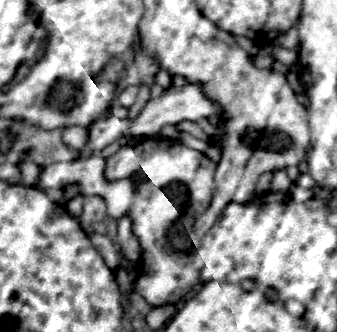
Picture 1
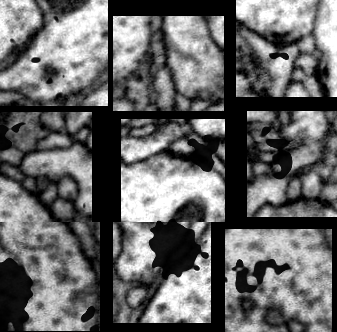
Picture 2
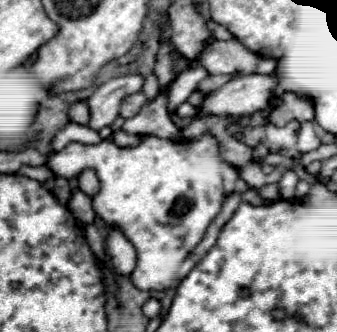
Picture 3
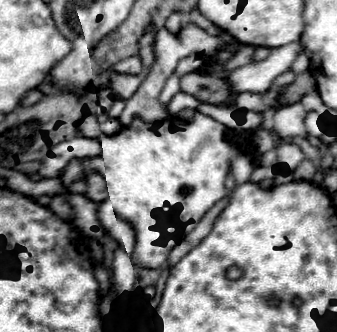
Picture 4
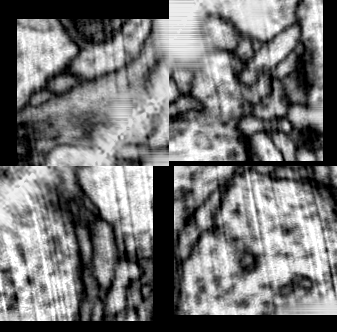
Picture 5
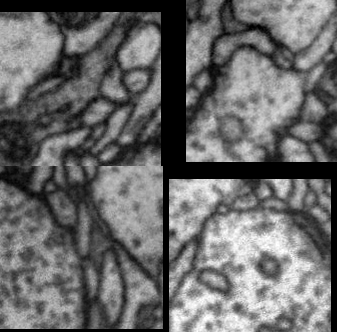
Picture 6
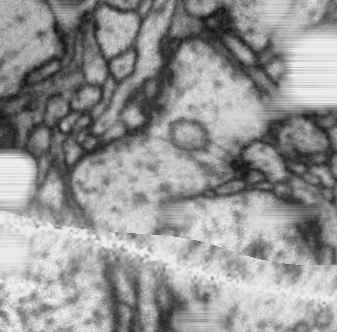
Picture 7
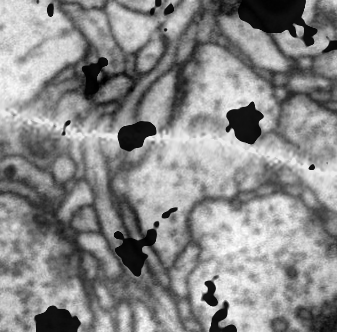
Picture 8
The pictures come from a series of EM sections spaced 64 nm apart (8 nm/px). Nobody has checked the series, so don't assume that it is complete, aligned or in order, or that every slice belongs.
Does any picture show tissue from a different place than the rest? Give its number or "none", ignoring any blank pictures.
none

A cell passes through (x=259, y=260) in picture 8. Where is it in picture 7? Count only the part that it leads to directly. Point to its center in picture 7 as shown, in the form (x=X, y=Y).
(x=267, y=331)

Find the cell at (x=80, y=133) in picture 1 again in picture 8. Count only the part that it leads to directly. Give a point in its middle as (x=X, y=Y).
(x=114, y=89)

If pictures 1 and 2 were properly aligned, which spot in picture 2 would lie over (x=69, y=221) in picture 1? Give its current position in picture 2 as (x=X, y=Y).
(x=40, y=207)

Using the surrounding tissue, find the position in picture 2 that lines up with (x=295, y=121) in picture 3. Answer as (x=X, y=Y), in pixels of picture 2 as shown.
(x=317, y=116)

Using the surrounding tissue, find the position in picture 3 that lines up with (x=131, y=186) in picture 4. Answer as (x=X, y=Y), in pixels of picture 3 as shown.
(x=127, y=204)

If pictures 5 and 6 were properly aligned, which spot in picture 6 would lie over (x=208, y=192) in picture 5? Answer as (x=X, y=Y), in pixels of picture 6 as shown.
(x=191, y=238)

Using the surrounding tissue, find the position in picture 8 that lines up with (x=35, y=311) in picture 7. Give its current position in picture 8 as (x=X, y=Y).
(x=27, y=303)

